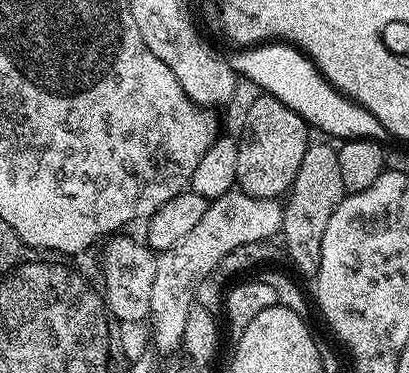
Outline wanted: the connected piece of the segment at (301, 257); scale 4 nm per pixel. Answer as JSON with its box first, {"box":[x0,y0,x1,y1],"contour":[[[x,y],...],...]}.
{"box":[281,142,347,278],"contour":[[[312,142],[303,155],[299,174],[293,180],[293,186],[282,210],[281,239],[289,261],[303,275],[314,278],[321,262],[323,234],[327,231],[328,220],[338,209],[339,203],[347,195],[343,187],[343,175],[340,172],[336,146]]]}

